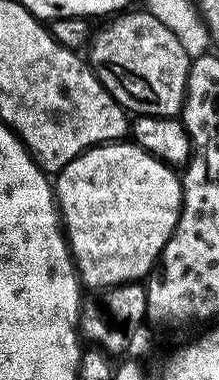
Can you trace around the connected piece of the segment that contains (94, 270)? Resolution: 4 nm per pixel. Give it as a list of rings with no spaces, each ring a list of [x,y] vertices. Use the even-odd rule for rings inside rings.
[[[117,140],[102,146],[91,146],[70,160],[70,164],[55,175],[54,193],[81,283],[85,287],[93,286],[93,291],[100,292],[105,288],[147,279],[153,273],[154,263],[178,224],[184,188],[181,175],[168,163],[158,160],[131,140]]]

